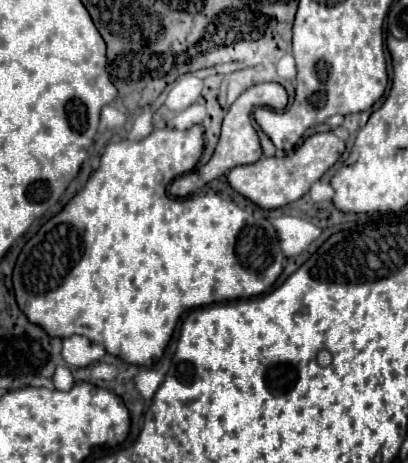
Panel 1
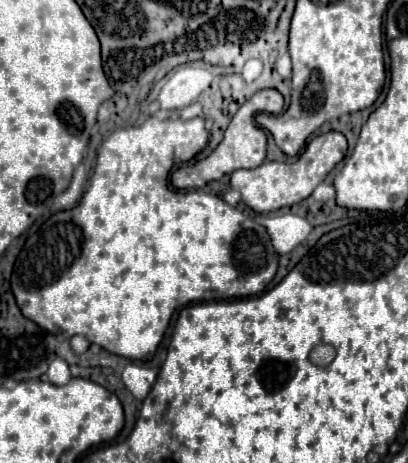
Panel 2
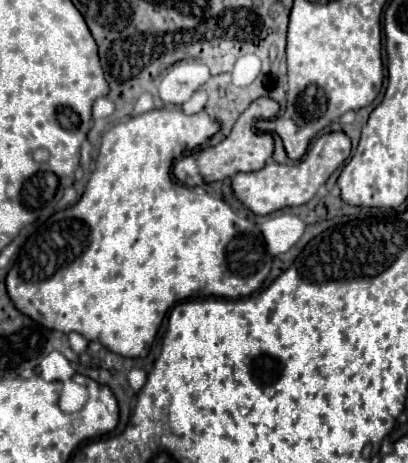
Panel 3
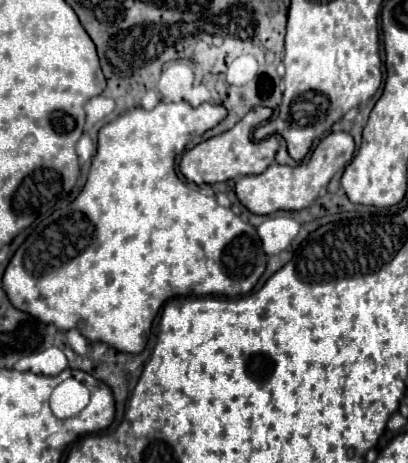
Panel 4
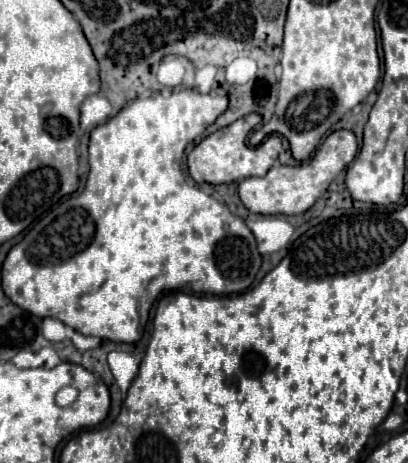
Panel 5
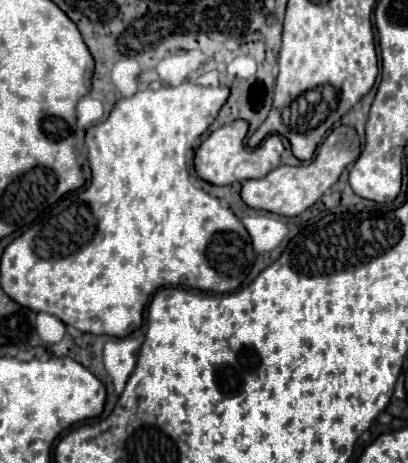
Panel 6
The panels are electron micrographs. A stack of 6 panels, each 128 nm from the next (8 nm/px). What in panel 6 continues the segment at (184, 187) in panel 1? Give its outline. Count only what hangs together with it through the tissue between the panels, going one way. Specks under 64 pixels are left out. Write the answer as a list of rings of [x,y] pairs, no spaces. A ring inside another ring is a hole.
[[[236,120],[232,124],[226,124],[222,128],[218,128],[216,132],[212,132],[196,150],[194,156],[194,170],[196,174],[210,182],[210,184],[234,184],[234,182],[242,182],[242,180],[250,180],[250,178],[264,178],[272,168],[280,166],[280,154],[284,150],[280,138],[276,134],[268,136],[260,146],[256,148],[248,148],[244,144],[248,132],[248,122],[246,120]]]

